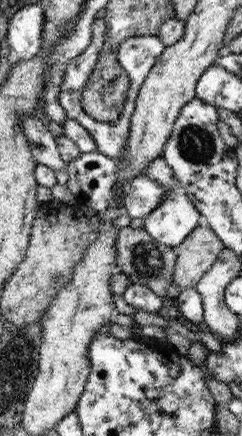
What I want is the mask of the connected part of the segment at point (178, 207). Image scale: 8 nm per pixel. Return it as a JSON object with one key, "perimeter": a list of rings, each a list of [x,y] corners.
{"perimeter":[[[159,155],[153,162],[144,168],[142,176],[152,178],[164,186],[166,197],[144,218],[144,229],[150,233],[154,240],[160,241],[172,248],[184,243],[188,236],[196,230],[199,222],[199,212],[189,200],[189,195],[185,192],[180,180],[176,177],[171,167],[167,164],[164,156]]]}

